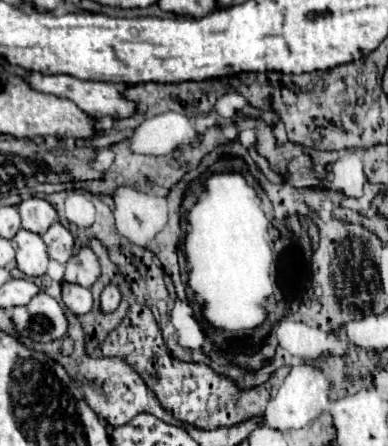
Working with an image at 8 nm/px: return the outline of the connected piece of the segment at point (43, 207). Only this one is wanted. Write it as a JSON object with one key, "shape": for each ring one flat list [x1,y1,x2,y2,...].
{"shape":[[28,198,20,202,20,216,22,216,22,228,36,232,40,236,58,220,58,212,44,198]]}

